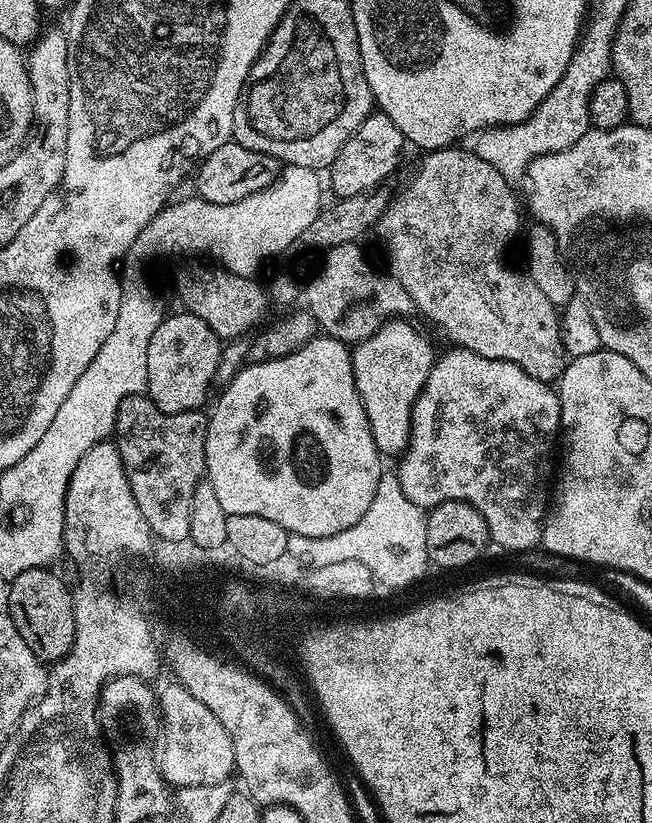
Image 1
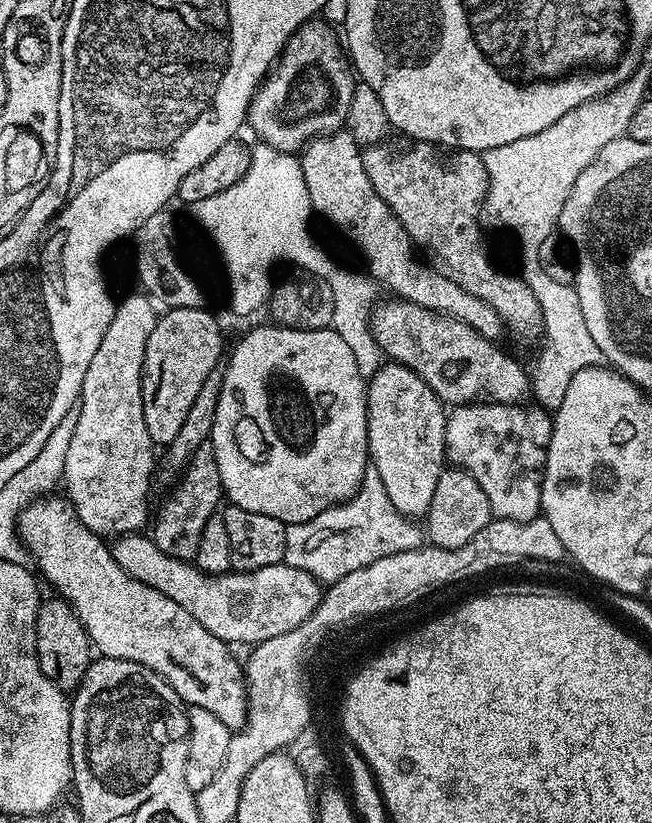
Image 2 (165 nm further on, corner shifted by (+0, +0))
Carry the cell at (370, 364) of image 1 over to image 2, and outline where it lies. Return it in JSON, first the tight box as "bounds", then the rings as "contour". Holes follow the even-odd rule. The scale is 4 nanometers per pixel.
{"bounds":[366,362,448,518],"contour":[[[395,362],[381,363],[380,369],[371,376],[366,384],[368,397],[368,454],[371,467],[378,470],[378,478],[386,485],[386,494],[390,494],[390,502],[394,502],[394,510],[398,510],[409,518],[427,517],[428,507],[434,498],[434,489],[438,486],[438,478],[446,467],[446,422],[448,412],[444,401],[439,400],[406,366]]]}

